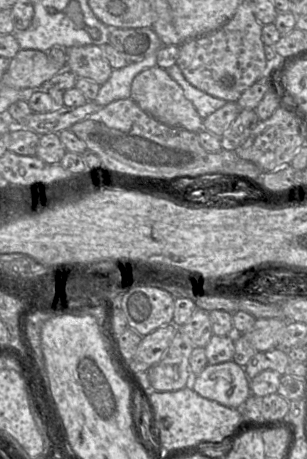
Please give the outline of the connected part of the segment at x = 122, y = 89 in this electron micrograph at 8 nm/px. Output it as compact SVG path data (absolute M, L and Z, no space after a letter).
M157 52L141 61L129 63L121 69L113 69L110 78L100 86L94 102L104 107L111 102L128 99L133 79L141 71L157 66Z

